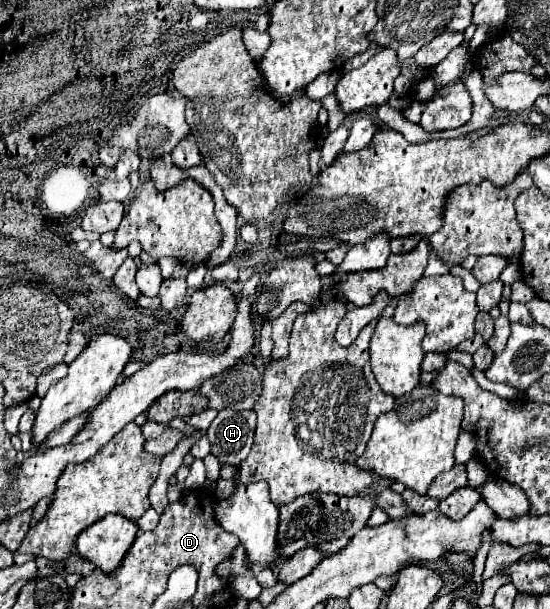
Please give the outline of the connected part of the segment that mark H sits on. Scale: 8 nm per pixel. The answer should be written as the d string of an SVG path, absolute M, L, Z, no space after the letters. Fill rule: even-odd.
M223 409L213 419L207 439L211 441L211 453L229 465L241 463L253 445L255 411Z

